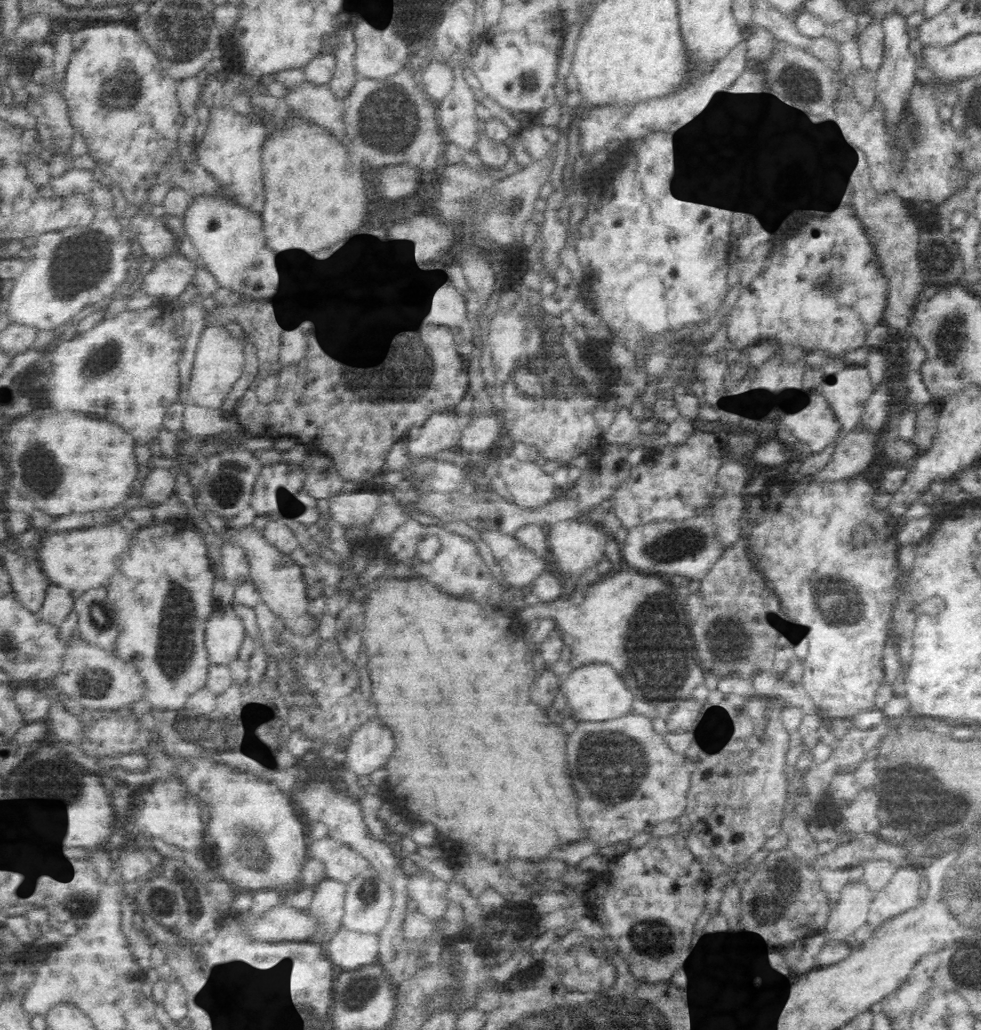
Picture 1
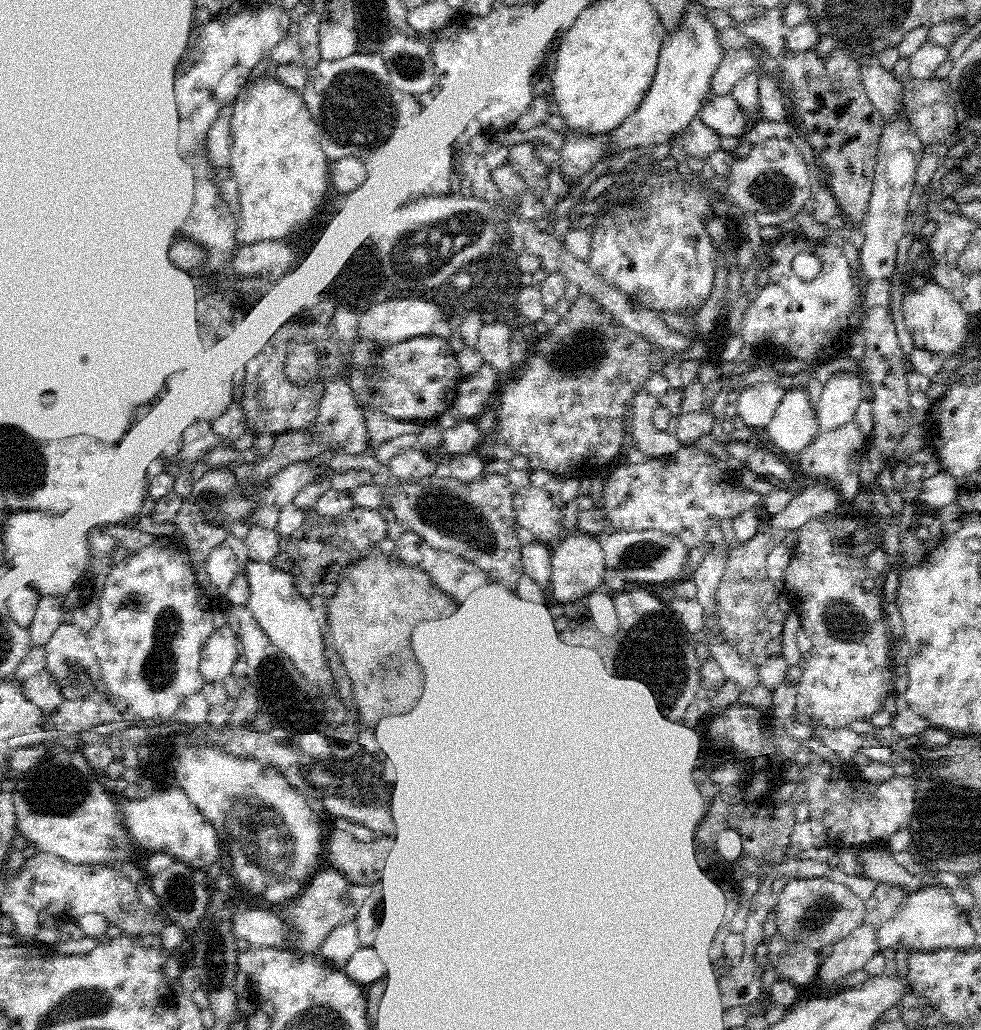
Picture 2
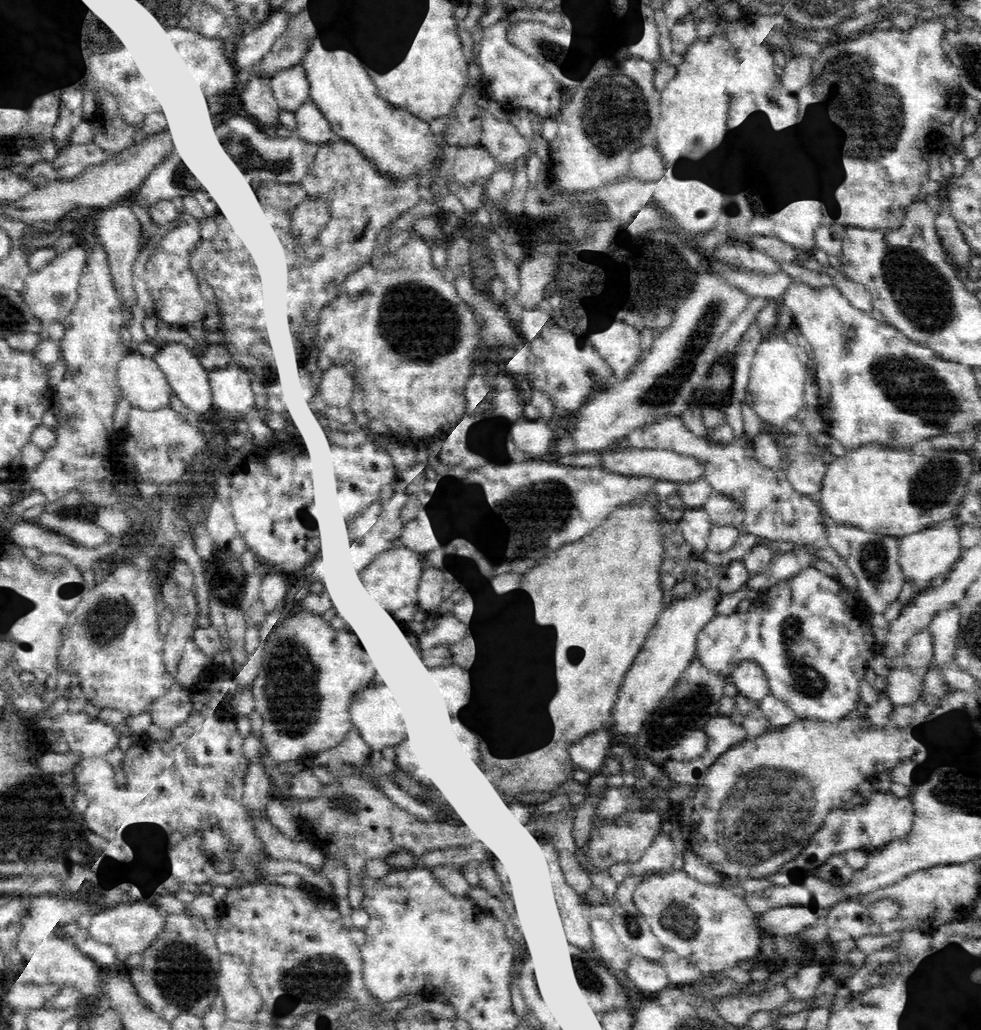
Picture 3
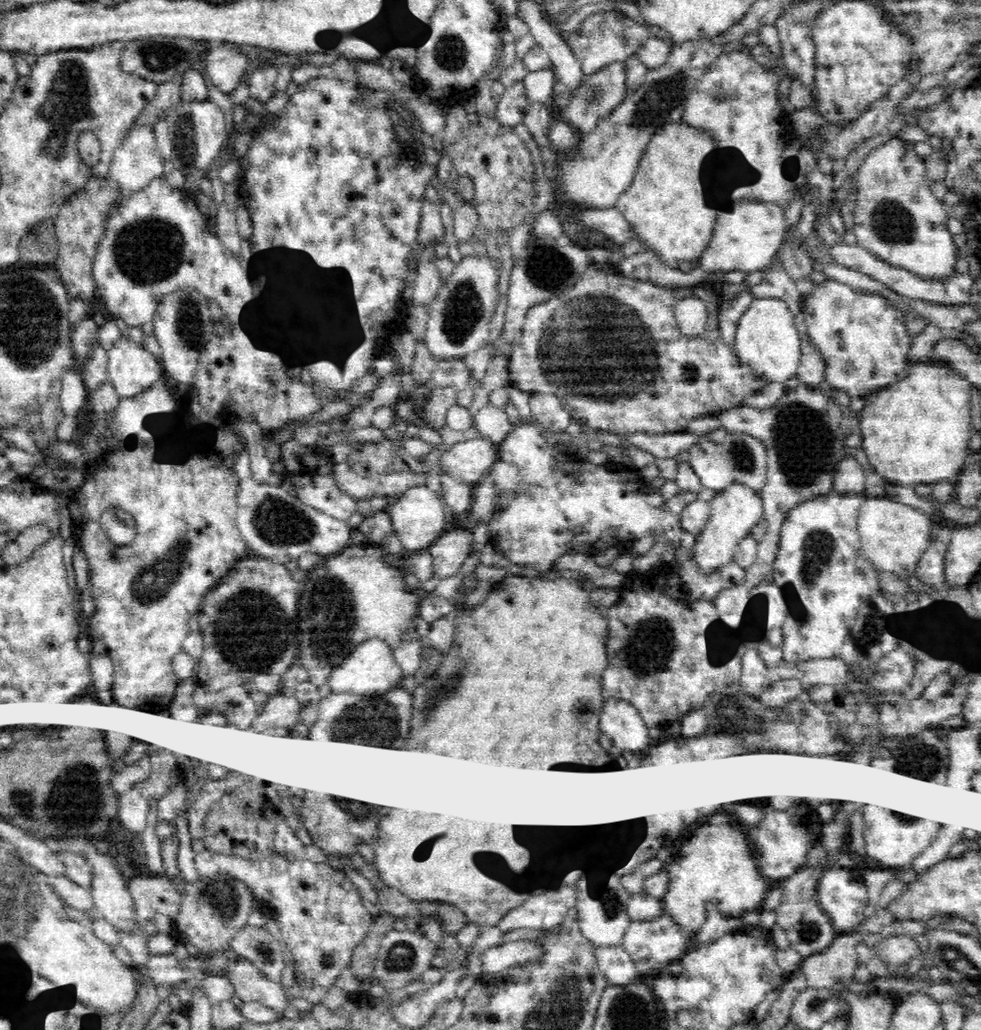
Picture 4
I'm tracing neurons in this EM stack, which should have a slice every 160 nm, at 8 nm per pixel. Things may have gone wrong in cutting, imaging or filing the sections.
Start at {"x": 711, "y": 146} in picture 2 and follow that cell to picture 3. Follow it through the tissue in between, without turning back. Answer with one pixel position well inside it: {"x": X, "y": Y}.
{"x": 310, "y": 124}

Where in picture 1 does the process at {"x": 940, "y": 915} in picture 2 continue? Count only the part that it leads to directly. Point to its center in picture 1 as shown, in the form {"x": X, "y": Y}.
{"x": 901, "y": 893}

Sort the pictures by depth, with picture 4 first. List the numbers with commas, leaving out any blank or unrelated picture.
4, 1, 2, 3

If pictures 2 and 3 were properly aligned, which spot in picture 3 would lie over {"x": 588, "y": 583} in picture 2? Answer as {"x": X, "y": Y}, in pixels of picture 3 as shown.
{"x": 389, "y": 582}

